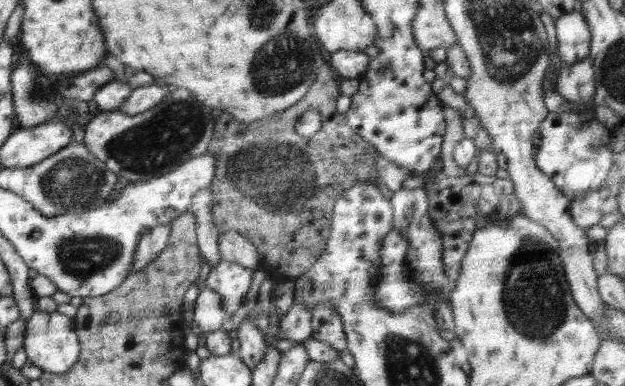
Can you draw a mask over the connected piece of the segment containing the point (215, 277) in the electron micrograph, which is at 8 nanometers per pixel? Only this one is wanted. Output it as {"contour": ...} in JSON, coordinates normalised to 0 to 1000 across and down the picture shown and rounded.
{"contour":[[[355,674],[339,692],[326,744],[336,744],[354,764],[358,806],[365,801],[365,811],[378,811],[392,785],[408,699],[374,676]]]}

